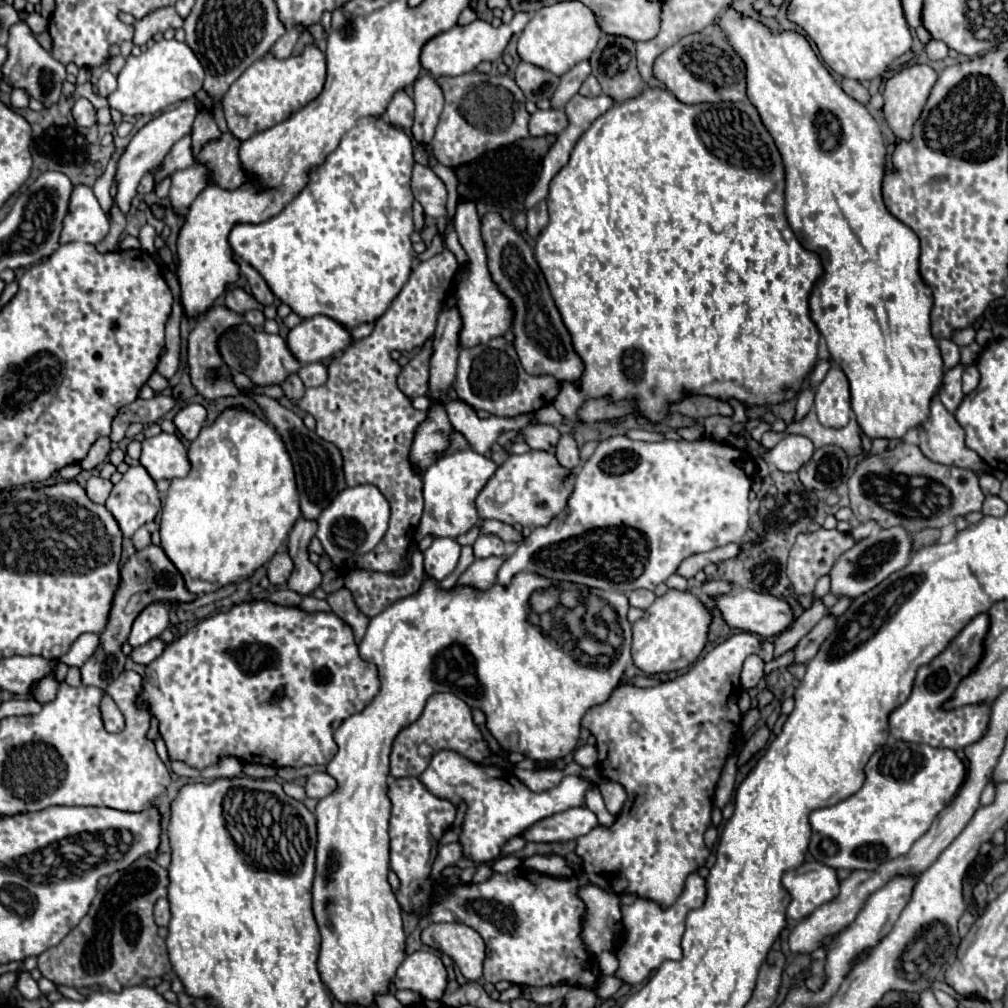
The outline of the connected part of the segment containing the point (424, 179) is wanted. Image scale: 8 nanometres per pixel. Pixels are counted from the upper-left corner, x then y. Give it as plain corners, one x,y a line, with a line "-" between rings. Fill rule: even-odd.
416,164
412,172
412,192
416,200
424,206
426,216
442,218
446,216
446,186
444,182
426,166

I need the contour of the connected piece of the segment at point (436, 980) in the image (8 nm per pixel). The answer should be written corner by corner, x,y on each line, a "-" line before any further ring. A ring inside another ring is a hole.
432,952
408,954
396,970
394,984
398,990
418,992
428,1000
442,1000
446,988
446,968
442,960

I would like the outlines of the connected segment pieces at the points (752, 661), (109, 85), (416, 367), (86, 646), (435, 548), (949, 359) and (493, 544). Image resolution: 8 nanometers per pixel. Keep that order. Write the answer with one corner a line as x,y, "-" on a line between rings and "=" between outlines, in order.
750,654
742,666
742,688
754,688
764,678
764,660
758,654
=
104,70
96,86
98,86
98,94
106,98
112,90
116,90
116,76
114,76
114,74
110,74
108,70
=
430,336
426,340
426,344
420,348
420,352
414,356
414,360
408,362
408,366
402,370
400,378
398,378
398,386
400,390
408,396
408,398
416,398
416,396
426,396
428,394
428,378
430,378
430,356
434,352
432,348
434,338
=
80,634
74,640
72,648
58,660
68,666
82,666
96,652
96,648
98,648
98,634
=
434,538
428,550
424,550
424,570
436,580
444,580
458,564
460,544
454,538
=
942,339
939,341
939,349
946,370
954,367
960,362
959,347
950,339
=
480,534
474,542
474,554
476,558
488,558
488,556
500,556
504,554
504,542
494,534

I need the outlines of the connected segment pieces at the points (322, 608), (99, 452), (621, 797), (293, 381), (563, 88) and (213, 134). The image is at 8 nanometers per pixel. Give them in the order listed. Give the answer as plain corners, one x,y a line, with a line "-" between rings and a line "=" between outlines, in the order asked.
312,596
303,597
299,607
310,614
314,614
314,612
331,612
331,608
326,600
319,600
=
100,438
100,440
92,446
92,450
90,450
88,456
84,458
84,462
80,462
80,466
82,466
84,470
96,468
98,464
106,462
110,450
112,450
112,440
110,440
110,438
=
602,780
600,782
600,792
602,792
602,798
604,798
604,804
608,808
610,814
618,816
622,806
624,806
624,800
626,800
626,790
624,786
620,786
618,782
610,782
610,780
=
290,374
284,382
282,382
282,388
286,390
288,398
292,404
296,404
296,398
300,398
300,394
304,394
304,384
300,380
298,374
=
580,62
580,66
574,66
568,74
564,74
564,76
560,78
560,86
556,88
554,96
550,98
552,108
562,110
562,108
566,106
566,102
578,92
580,84
584,82
584,78
586,78
588,74
590,74
590,66
588,66
588,62
=
198,114
196,122
194,122
194,128
192,128
192,150
194,150
194,154
198,154
200,148
206,142
210,142
218,136
220,136
218,124
208,114

